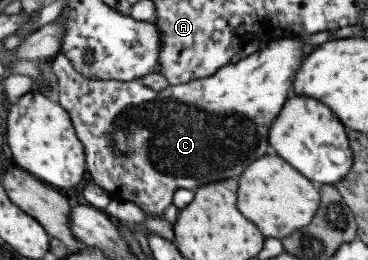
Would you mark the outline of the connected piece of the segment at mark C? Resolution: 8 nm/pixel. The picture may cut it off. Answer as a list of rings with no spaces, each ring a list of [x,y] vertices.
[[[296,36],[282,37],[281,39],[273,39],[262,43],[260,48],[252,54],[240,59],[236,63],[228,63],[221,66],[215,73],[204,78],[196,78],[185,82],[184,84],[168,85],[164,90],[154,91],[147,86],[144,86],[138,80],[120,81],[120,80],[92,80],[84,78],[78,74],[69,63],[69,60],[62,54],[57,53],[50,58],[49,70],[55,76],[55,100],[68,113],[70,122],[72,123],[76,138],[82,143],[84,151],[85,169],[88,176],[98,185],[101,186],[111,200],[121,200],[136,204],[142,212],[144,212],[144,221],[141,228],[148,233],[161,236],[163,239],[174,244],[172,232],[173,223],[167,223],[160,219],[160,214],[168,205],[172,205],[172,195],[176,189],[194,190],[200,185],[210,184],[210,182],[218,182],[224,178],[234,178],[238,176],[252,160],[256,160],[258,156],[266,154],[268,150],[267,134],[272,120],[281,109],[284,101],[290,96],[293,78],[296,71],[299,70],[305,57],[305,46],[303,40]]]

